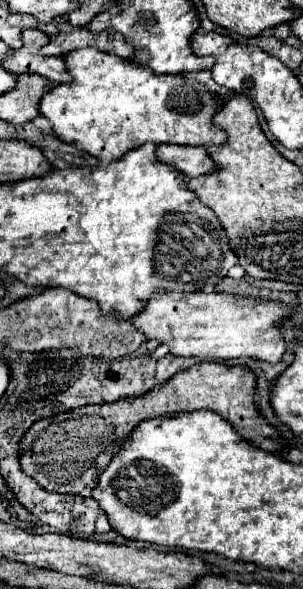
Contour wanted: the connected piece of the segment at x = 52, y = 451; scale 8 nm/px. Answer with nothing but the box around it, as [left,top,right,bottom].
[20,363,284,495]

